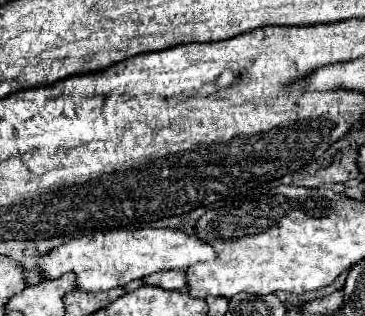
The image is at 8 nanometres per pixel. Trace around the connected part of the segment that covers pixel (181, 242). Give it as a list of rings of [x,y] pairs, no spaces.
[[[124,229],[72,239],[44,255],[38,265],[46,279],[56,279],[72,271],[76,273],[76,287],[82,291],[110,291],[134,279],[144,279],[156,271],[188,269],[194,263],[212,261],[214,257],[216,253],[206,241],[196,235],[186,235],[180,229]]]

